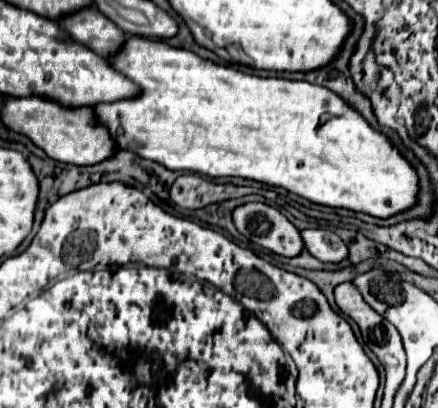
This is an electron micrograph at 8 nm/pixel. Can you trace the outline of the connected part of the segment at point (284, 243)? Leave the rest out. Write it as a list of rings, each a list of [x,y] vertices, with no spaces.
[[[247,202],[233,210],[235,228],[253,244],[281,256],[297,256],[303,250],[299,230],[273,206]]]

